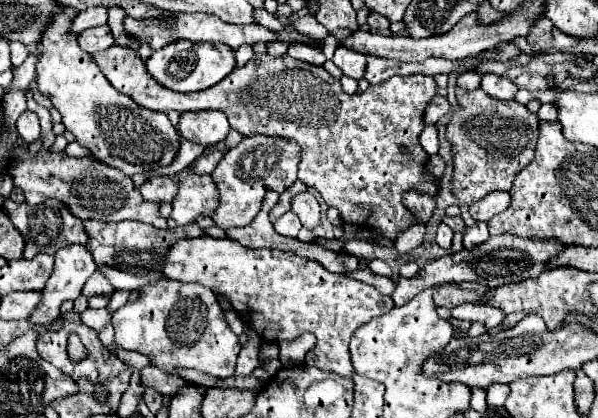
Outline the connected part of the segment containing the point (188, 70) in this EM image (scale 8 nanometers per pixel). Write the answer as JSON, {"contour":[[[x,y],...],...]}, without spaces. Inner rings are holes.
{"contour":[[[172,41],[166,47],[154,51],[146,61],[146,71],[154,81],[162,87],[172,89],[176,93],[194,93],[204,91],[216,83],[220,83],[230,71],[236,67],[234,51],[226,45],[210,45],[210,43],[192,43],[192,41]]]}

